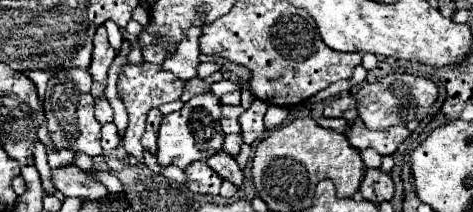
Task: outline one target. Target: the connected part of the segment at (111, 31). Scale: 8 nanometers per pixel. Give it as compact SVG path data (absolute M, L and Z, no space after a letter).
M106 20L104 26L106 26L106 30L108 30L108 40L110 40L110 44L118 50L118 48L122 46L122 36L120 36L120 28L118 28L118 24L112 22L112 20Z

